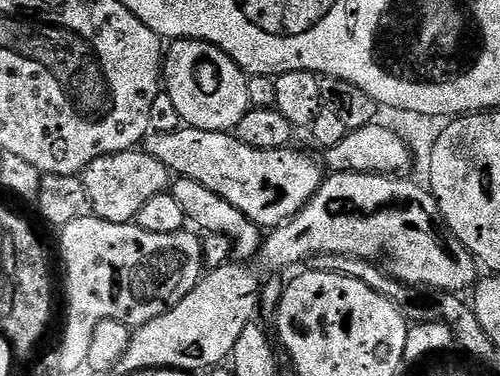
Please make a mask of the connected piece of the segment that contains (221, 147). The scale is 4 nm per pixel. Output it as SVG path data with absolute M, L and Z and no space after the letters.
M182 126L172 133L146 136L144 150L172 173L191 179L212 193L220 193L228 205L240 209L258 227L273 229L287 223L320 189L323 168L310 155L290 147L252 149L229 131L209 131Z

